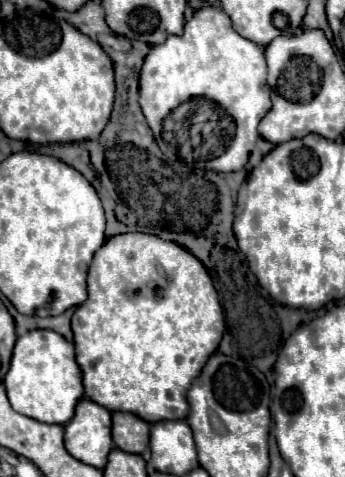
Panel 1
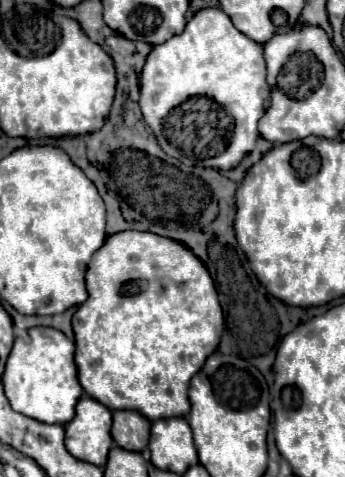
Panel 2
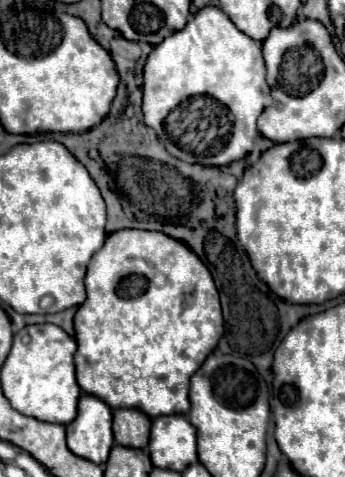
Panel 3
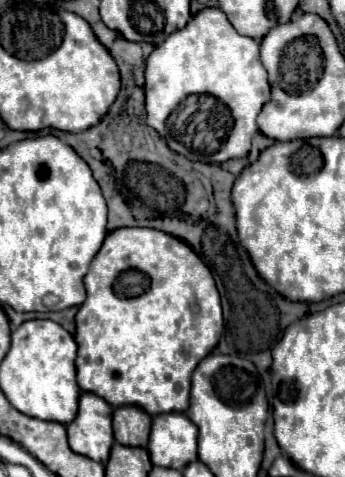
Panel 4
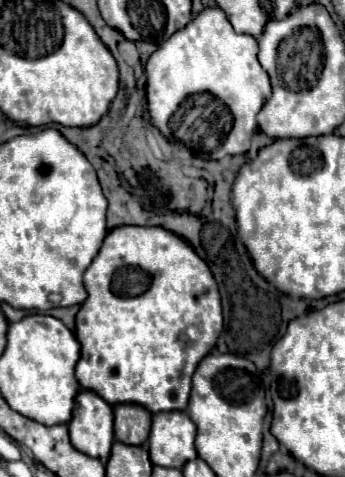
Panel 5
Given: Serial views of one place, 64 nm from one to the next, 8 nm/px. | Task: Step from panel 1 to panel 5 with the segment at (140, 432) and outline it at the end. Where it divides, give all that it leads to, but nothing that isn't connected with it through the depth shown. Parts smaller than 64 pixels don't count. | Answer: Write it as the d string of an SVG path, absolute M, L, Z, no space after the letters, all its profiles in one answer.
M138 404L114 406L114 436L122 444L142 446L150 434L152 414Z

